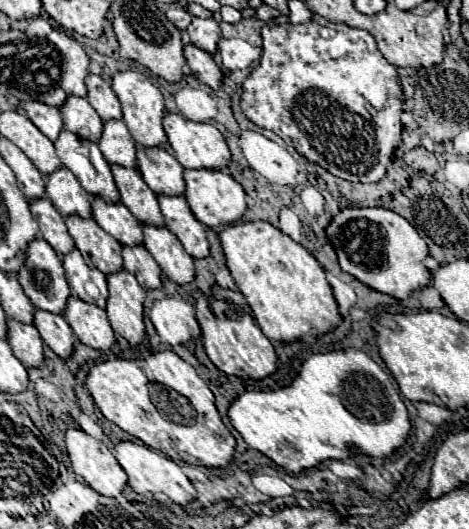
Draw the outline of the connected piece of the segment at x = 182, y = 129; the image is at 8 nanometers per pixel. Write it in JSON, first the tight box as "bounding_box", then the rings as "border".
{"bounding_box":[164,112,230,170],"border":[[[166,112],[164,114],[164,130],[166,130],[168,144],[172,146],[176,160],[184,168],[216,168],[216,170],[220,170],[230,164],[230,150],[226,146],[224,136],[218,132],[216,126],[192,122],[180,114]]]}

